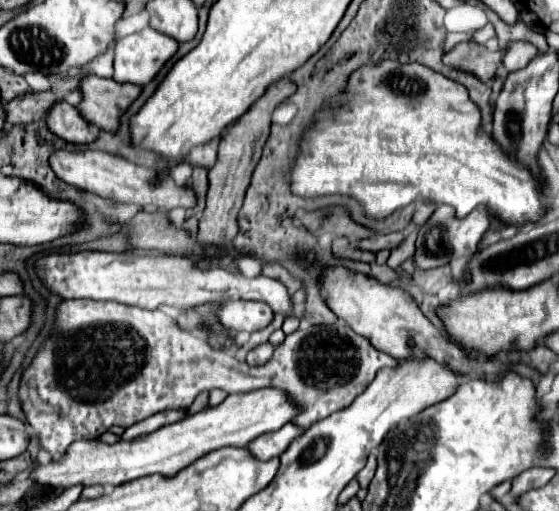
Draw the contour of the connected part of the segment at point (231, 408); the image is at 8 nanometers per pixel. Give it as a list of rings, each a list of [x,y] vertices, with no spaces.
[[[261,388],[245,394],[231,394],[215,408],[205,408],[189,418],[183,418],[175,424],[167,424],[153,434],[139,436],[131,442],[117,442],[109,446],[97,440],[81,440],[73,444],[59,462],[37,466],[31,478],[33,482],[43,486],[69,488],[73,484],[117,486],[149,474],[175,476],[181,468],[193,464],[197,458],[217,448],[247,446],[257,436],[279,430],[283,424],[295,420],[299,412],[301,406],[297,404],[297,400],[293,400],[293,396],[289,396],[289,392],[281,388]]]

